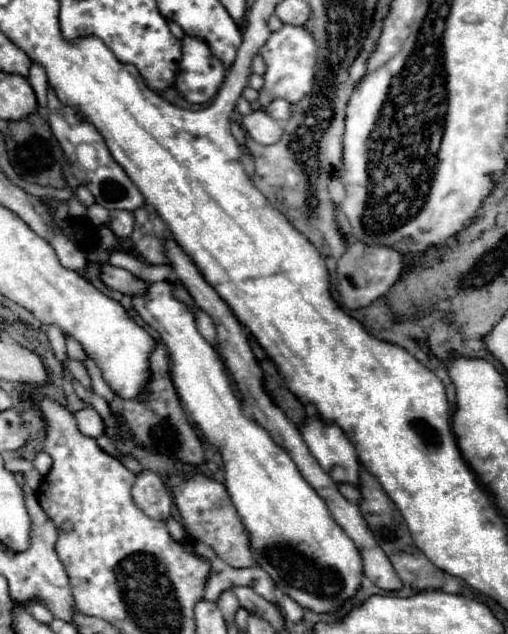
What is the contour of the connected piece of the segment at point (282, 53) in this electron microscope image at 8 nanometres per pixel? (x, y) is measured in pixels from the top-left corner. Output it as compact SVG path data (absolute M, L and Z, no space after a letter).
M283 25L279 31L271 33L267 43L261 47L261 55L267 63L265 87L259 91L259 103L267 105L273 99L285 99L297 103L309 89L313 89L313 69L317 67L317 45L313 45L313 35L307 27Z

